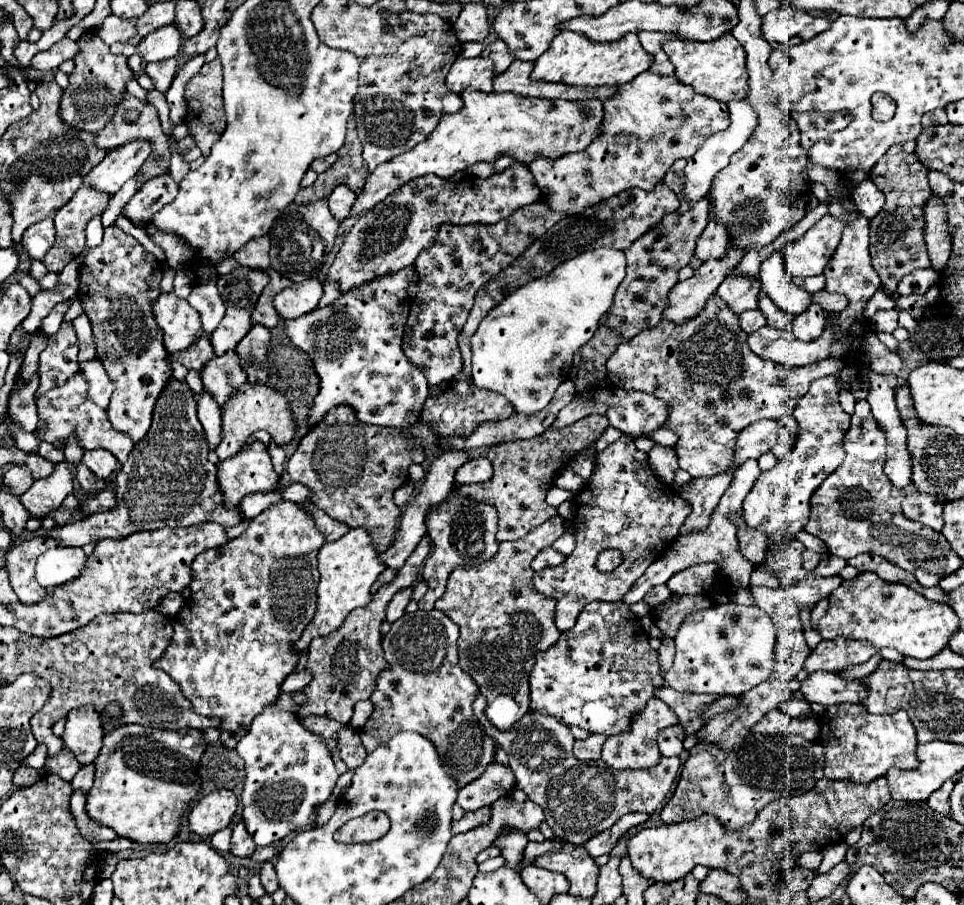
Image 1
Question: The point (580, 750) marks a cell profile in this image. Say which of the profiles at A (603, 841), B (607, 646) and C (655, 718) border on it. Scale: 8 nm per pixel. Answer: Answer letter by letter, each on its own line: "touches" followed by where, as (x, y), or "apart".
A: apart
B: touches (600, 734)
C: touches (602, 748)

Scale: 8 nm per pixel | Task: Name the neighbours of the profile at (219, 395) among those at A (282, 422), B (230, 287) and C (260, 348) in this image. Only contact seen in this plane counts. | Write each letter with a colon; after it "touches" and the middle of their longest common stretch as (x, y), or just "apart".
A: touches (233, 394)
B: touches (224, 353)
C: touches (240, 365)

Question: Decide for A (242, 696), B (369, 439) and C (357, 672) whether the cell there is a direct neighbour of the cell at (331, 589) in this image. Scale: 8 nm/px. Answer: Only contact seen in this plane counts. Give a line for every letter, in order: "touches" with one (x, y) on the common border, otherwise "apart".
A: touches (316, 600)
B: touches (370, 536)
C: touches (341, 626)

